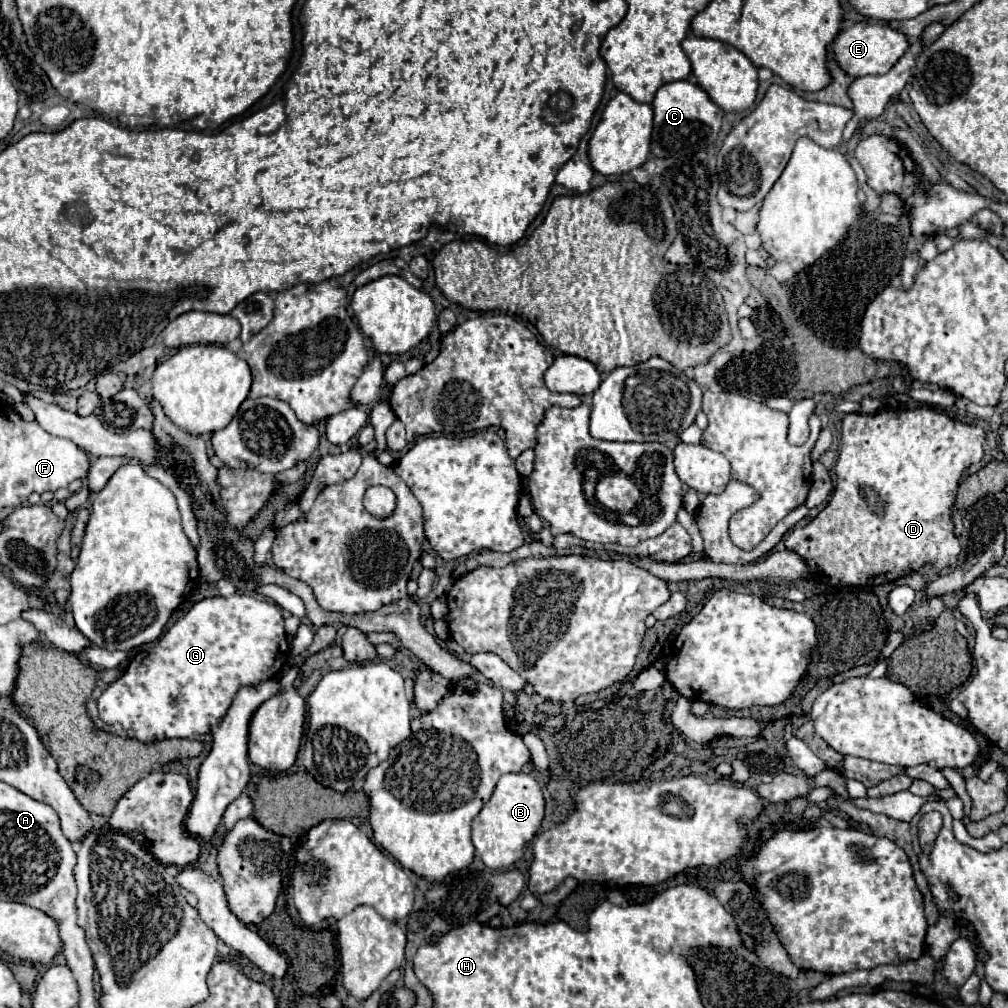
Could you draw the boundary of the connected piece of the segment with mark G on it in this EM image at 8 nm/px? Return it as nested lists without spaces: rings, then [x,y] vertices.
[[[222,594],[218,598],[204,598],[196,602],[190,612],[174,622],[154,646],[138,652],[120,680],[112,682],[98,698],[98,712],[104,724],[120,726],[128,738],[140,742],[156,742],[166,738],[192,738],[208,734],[218,726],[240,686],[256,684],[274,678],[290,652],[282,612],[278,606],[268,604],[250,594]]]

